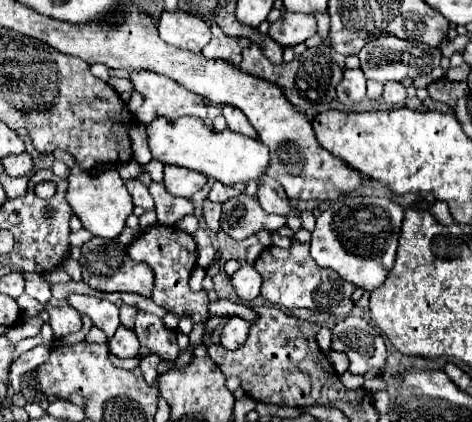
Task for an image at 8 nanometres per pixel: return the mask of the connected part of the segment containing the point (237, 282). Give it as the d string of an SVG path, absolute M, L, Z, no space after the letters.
M242 264L240 270L236 270L230 276L230 282L232 282L232 288L234 288L236 296L244 302L250 302L260 294L262 276L256 272L256 268L252 264Z

